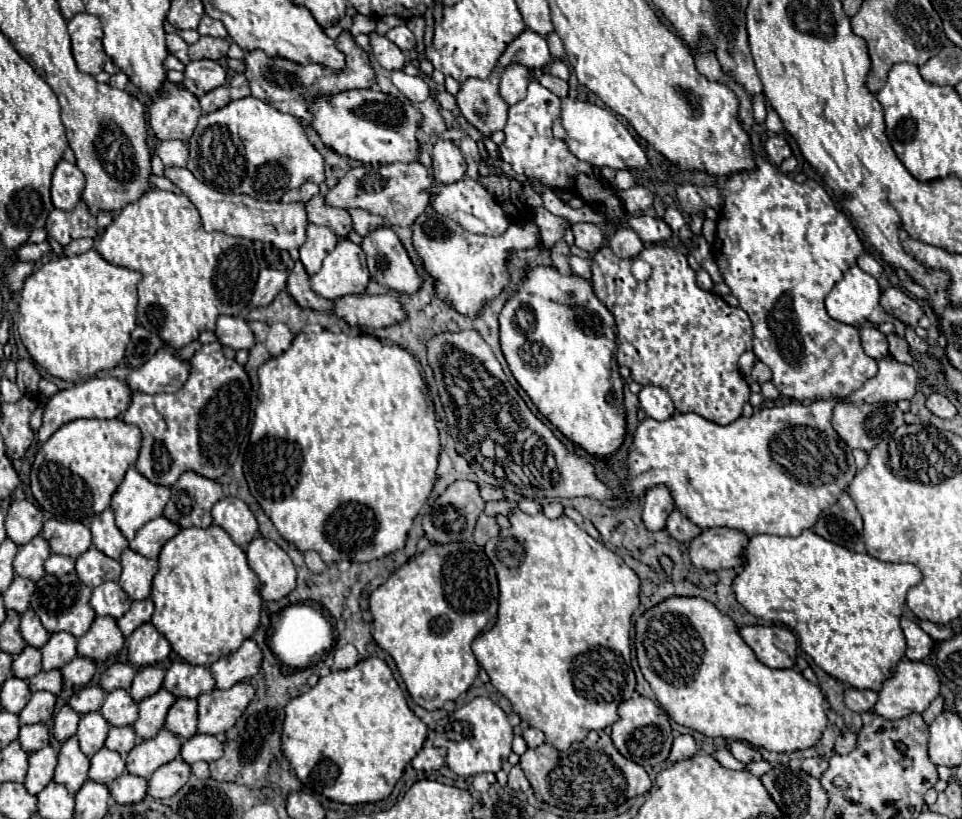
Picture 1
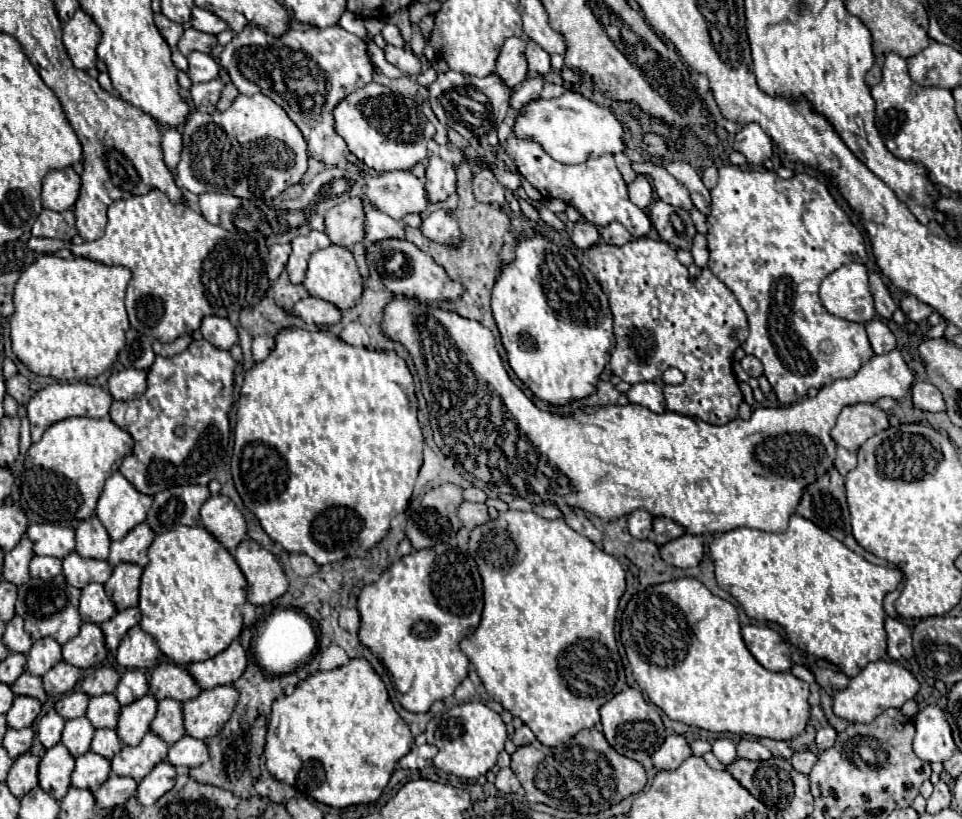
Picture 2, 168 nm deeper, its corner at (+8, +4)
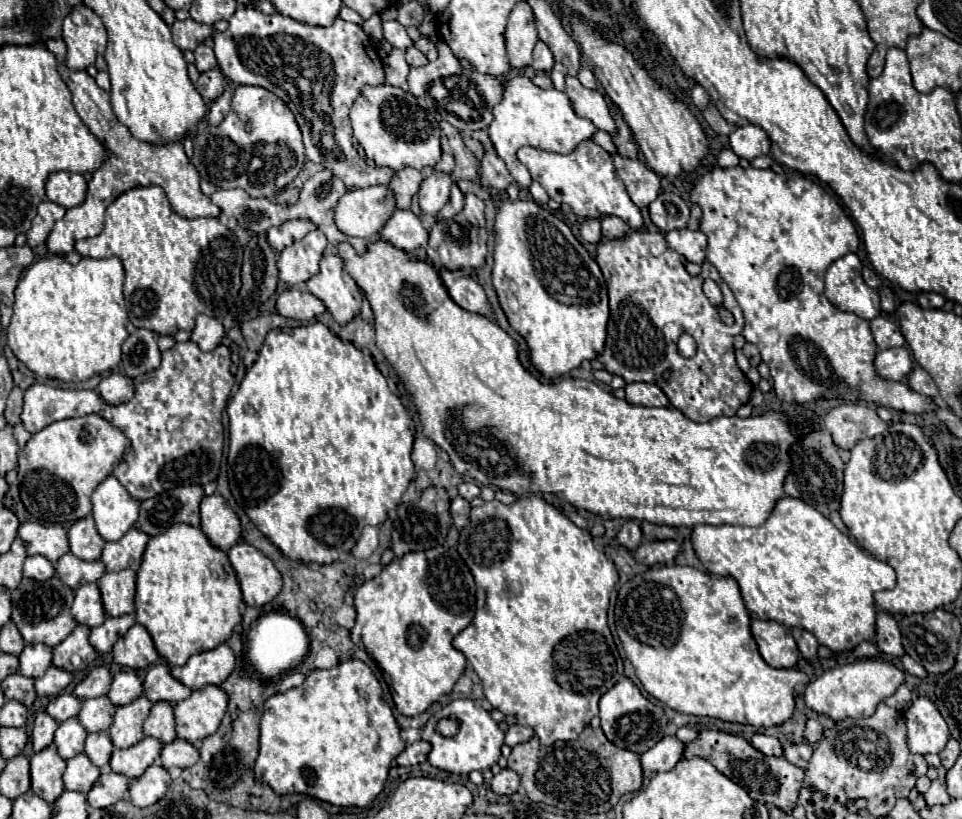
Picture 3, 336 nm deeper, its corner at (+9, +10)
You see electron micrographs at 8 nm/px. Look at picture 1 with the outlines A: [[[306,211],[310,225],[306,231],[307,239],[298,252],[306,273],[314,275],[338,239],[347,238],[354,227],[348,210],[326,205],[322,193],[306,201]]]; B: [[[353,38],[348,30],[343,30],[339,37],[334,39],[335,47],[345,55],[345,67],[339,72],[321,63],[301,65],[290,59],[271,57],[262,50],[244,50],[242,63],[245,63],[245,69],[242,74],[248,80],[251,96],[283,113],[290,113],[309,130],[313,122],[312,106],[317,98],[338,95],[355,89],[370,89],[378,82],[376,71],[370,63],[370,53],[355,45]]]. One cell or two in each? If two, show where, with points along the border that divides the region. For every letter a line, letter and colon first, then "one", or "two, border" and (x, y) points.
A: two, border (310, 224), (326, 226), (338, 238)
B: one

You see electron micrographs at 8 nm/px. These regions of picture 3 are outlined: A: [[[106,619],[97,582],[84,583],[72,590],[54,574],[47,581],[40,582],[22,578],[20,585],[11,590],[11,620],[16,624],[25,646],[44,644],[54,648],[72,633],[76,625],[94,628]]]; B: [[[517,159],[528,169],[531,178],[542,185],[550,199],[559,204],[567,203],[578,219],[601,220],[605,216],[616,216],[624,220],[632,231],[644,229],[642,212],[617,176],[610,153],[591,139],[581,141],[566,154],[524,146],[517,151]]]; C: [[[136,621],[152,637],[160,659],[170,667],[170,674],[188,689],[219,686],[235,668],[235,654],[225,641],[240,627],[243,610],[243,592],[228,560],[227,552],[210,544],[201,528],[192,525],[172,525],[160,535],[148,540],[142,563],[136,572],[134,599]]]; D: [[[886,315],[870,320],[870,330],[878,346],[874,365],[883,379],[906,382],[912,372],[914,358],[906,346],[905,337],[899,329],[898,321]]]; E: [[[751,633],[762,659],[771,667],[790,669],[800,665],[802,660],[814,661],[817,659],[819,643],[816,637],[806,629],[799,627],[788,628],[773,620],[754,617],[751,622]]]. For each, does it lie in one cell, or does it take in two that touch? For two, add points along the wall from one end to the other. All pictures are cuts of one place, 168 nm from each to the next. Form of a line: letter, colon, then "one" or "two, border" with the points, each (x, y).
A: two, border (75, 590), (72, 597), (70, 614), (77, 624)
B: one
C: two, border (224, 643), (222, 642), (202, 652), (196, 652), (183, 664), (170, 667)
D: two, border (905, 345), (891, 346), (878, 350)
E: two, border (791, 628), (791, 636), (795, 640), (802, 659)

